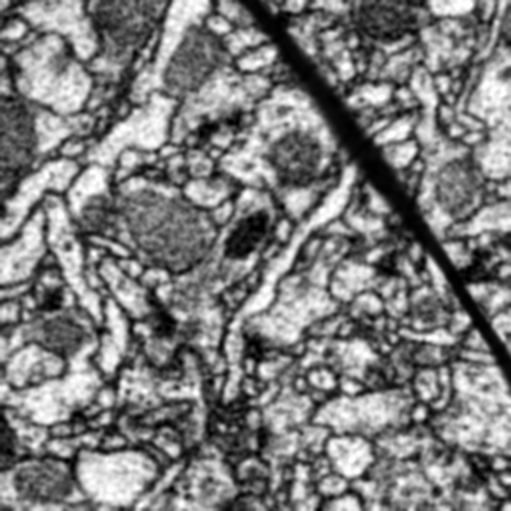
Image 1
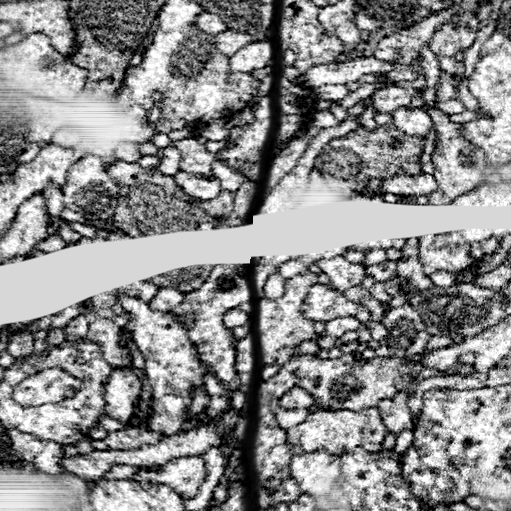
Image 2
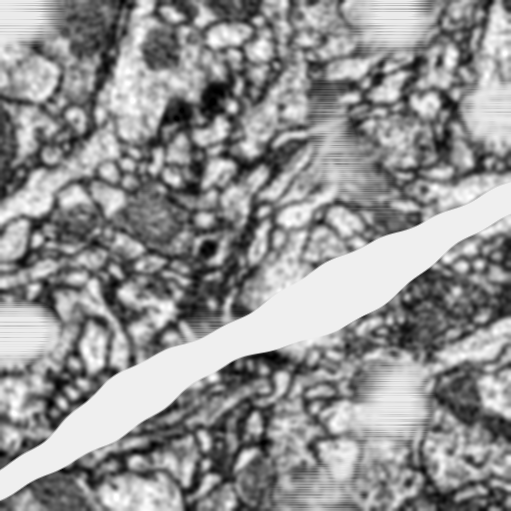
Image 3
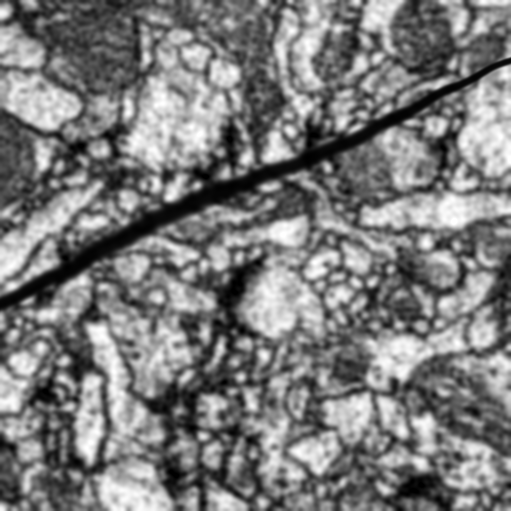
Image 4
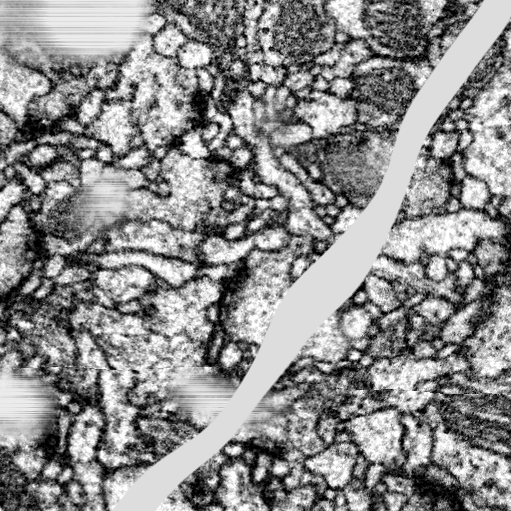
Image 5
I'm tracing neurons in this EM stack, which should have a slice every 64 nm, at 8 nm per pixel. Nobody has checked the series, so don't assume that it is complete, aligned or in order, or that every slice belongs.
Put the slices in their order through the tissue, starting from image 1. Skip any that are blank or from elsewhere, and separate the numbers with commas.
1, 2, 3, 4, 5

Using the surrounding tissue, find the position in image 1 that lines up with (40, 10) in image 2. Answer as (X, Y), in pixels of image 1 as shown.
(52, 9)

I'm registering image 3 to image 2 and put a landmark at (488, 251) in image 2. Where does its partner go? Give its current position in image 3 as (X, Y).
(506, 241)

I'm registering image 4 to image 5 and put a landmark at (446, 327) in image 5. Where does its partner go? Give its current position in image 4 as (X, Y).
(432, 305)

